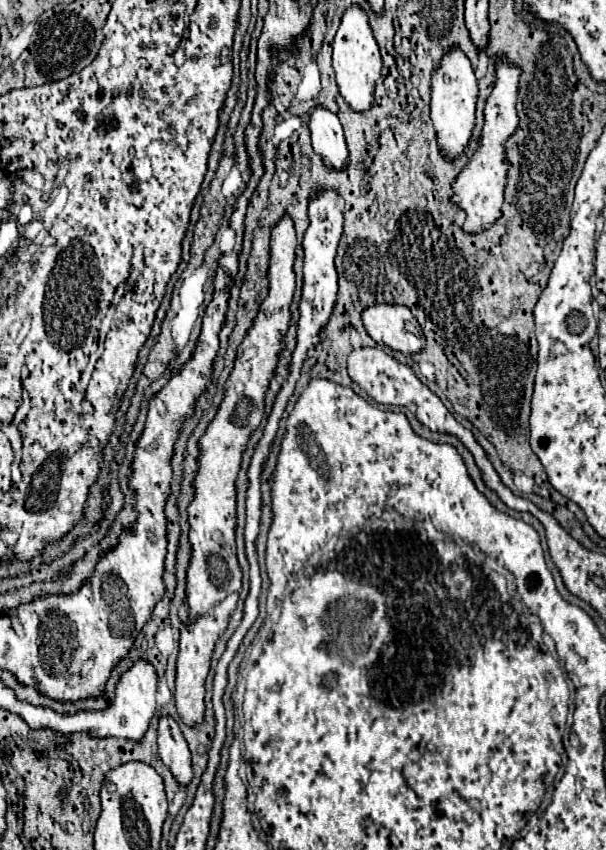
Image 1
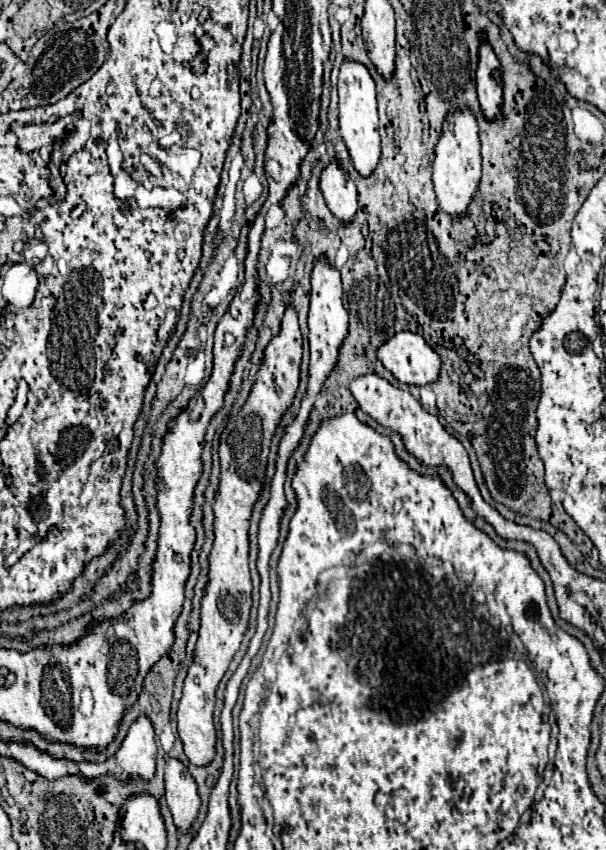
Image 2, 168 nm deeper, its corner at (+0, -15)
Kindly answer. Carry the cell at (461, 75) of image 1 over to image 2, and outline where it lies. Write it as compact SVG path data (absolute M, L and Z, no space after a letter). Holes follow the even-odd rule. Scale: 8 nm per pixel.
M469 110L453 112L443 124L443 134L435 148L433 162L433 186L439 208L449 216L465 216L471 200L477 194L481 180L481 156L479 156L479 136L477 122Z

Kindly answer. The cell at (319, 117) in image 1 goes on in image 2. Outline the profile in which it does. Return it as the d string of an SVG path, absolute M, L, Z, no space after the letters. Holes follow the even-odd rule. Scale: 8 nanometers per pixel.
M331 162L321 174L321 192L325 196L327 208L337 218L339 224L351 224L357 212L357 188L349 182L347 172L339 162Z

